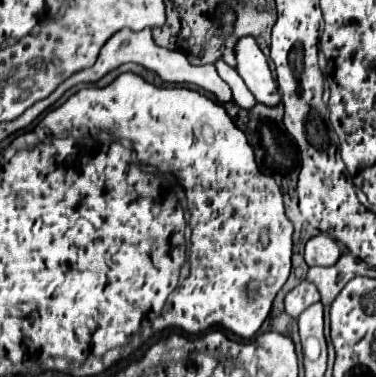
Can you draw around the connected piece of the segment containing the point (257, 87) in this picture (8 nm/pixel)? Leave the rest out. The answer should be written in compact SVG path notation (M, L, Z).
M250 35L240 37L234 45L234 57L236 57L236 71L238 75L242 75L246 87L252 91L256 101L264 105L278 105L280 93L276 89L268 61L262 49L258 47L256 39Z

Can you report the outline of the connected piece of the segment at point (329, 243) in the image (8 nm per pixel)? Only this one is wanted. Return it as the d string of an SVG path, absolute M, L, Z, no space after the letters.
M320 233L316 237L312 237L308 243L306 243L306 251L304 251L304 257L306 257L306 263L312 267L312 265L320 265L320 267L328 267L328 265L334 265L340 257L340 249L338 245L334 243L334 239L330 239L328 235Z

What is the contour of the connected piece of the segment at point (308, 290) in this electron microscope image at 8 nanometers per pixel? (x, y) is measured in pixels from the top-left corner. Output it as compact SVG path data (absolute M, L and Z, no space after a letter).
M302 281L298 287L294 287L286 297L284 297L284 311L296 319L306 307L310 307L312 303L320 301L320 295L318 295L318 289L308 283L308 281Z

